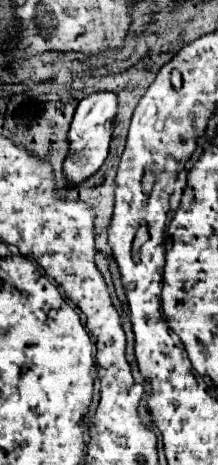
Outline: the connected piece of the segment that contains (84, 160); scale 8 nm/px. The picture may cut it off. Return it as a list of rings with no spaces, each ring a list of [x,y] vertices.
[[[112,90],[94,92],[90,96],[86,96],[84,100],[80,100],[72,126],[70,126],[70,132],[68,132],[70,154],[64,162],[64,174],[68,176],[68,180],[72,184],[78,184],[78,182],[86,180],[88,176],[92,176],[100,168],[100,164],[106,160],[114,124],[116,124],[116,110],[118,110],[118,96]]]

